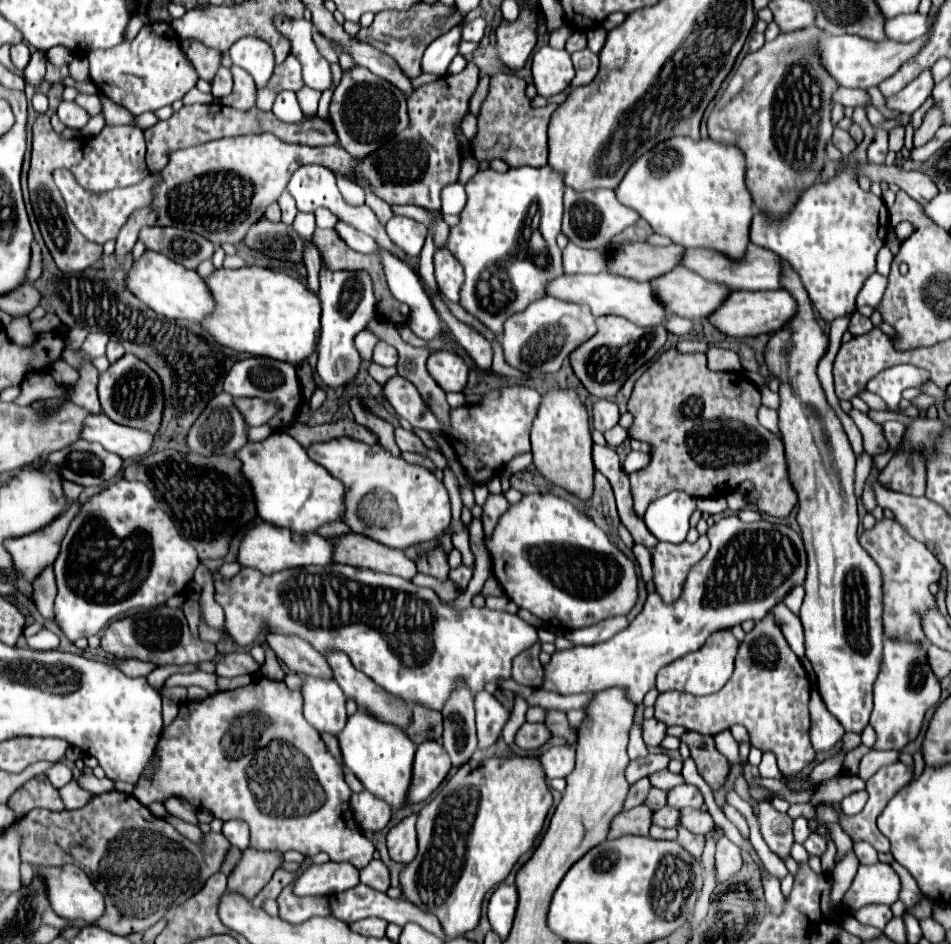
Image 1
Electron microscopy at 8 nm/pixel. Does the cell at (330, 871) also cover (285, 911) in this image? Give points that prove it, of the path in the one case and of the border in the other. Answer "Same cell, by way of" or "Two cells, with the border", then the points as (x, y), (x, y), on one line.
Two cells, with the border (292, 884), (292, 891), (295, 893), (295, 896), (328, 897)

